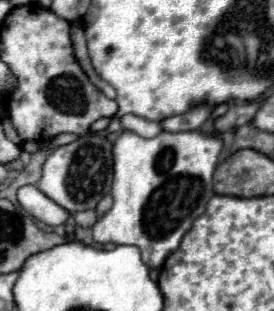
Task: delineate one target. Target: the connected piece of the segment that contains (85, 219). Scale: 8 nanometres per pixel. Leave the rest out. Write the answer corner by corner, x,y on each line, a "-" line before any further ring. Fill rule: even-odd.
94,210
76,212
76,214
74,214
74,220
76,220
78,226
82,226
82,228
90,228
90,226
94,226
94,222
96,222
96,212
94,212

